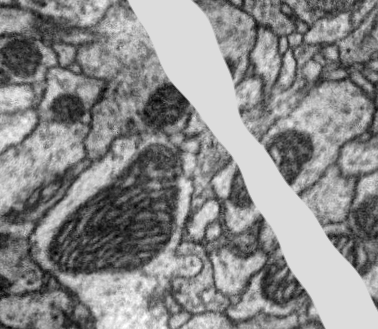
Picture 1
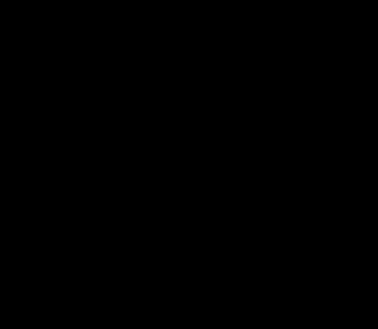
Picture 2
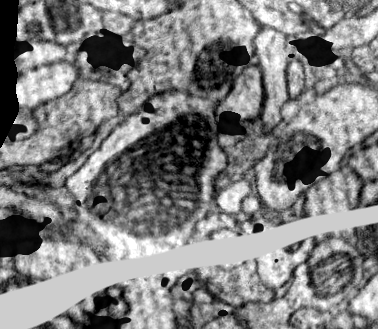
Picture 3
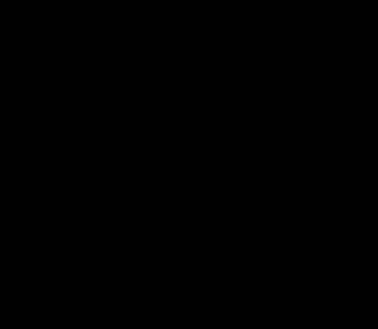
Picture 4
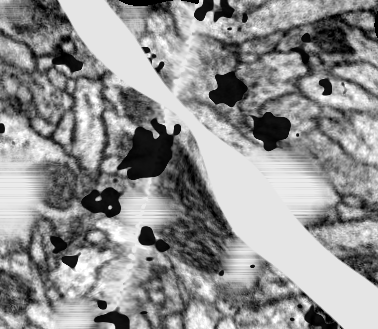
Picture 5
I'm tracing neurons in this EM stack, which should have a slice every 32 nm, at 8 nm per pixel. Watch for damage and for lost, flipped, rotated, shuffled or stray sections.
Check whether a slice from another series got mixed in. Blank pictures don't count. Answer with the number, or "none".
none

